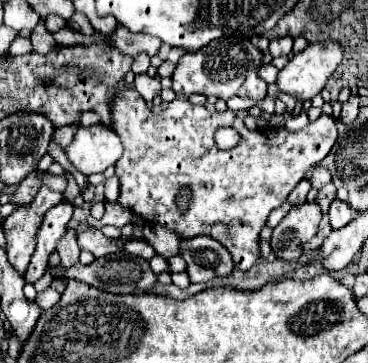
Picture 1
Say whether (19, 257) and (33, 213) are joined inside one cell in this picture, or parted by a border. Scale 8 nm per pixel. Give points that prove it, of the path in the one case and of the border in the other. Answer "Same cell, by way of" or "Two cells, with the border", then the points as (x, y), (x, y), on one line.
Same cell, by way of (26, 236)

